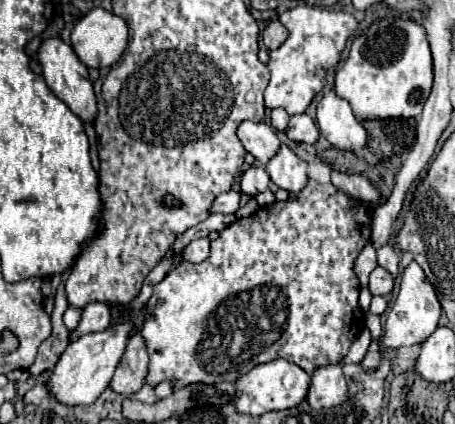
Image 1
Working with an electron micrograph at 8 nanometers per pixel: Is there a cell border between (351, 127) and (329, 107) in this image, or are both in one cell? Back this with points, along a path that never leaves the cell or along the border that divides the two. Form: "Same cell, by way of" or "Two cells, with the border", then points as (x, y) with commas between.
Same cell, by way of (336, 123)

